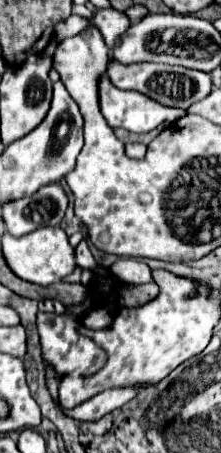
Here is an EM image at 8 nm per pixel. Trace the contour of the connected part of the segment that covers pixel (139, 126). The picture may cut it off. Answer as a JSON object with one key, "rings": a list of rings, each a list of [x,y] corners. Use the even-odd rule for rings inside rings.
{"rings":[[[107,77],[101,79],[99,103],[107,123],[115,129],[127,129],[131,133],[149,133],[159,127],[163,121],[177,121],[187,111],[165,107],[143,93],[137,91],[121,91],[111,85]]]}

